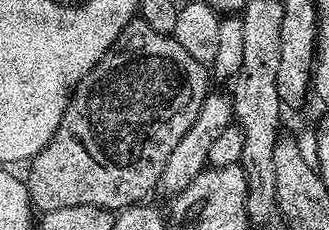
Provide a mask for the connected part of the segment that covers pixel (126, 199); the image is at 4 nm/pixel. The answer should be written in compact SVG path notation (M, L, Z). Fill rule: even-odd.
M132 21L127 28L123 30L119 40L111 46L111 50L105 53L105 57L99 62L82 81L75 86L75 90L71 93L71 100L67 103L65 113L61 117L61 125L57 125L57 133L53 133L53 137L49 141L49 145L45 149L41 149L41 153L37 153L34 159L30 160L31 167L25 174L25 182L27 192L31 198L32 208L36 212L46 213L48 211L56 211L57 209L69 209L77 205L93 205L94 207L104 207L106 211L118 213L125 207L133 207L137 203L142 203L148 197L147 194L158 188L159 178L162 170L165 169L166 161L177 143L181 141L185 133L189 132L190 126L197 119L197 115L201 111L205 97L209 93L207 87L207 75L209 79L208 68L201 61L183 49L178 41L172 36L157 33L157 29L149 29L149 25L142 21Z

